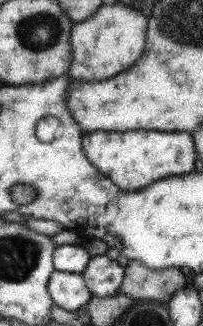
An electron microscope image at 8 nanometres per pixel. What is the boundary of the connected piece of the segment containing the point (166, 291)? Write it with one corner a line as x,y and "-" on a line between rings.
131,260
125,267
120,294
133,300
152,299
167,304
176,291
187,286
186,279
179,268
154,270
142,261

